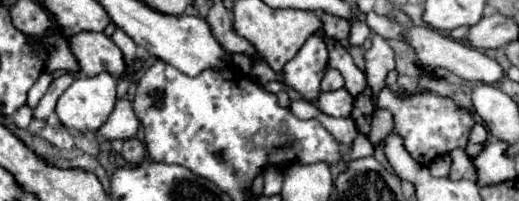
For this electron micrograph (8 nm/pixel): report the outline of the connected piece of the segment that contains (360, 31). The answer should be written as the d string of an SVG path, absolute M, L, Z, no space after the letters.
M356 21L356 25L352 25L352 29L350 29L350 43L352 45L362 45L370 37L370 33L372 31L368 29L368 25Z

